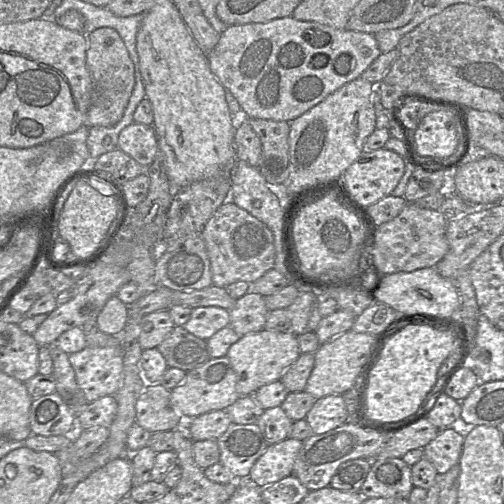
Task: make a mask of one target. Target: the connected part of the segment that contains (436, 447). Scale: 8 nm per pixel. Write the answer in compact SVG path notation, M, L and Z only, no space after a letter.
M461 426L441 429L423 448L423 458L433 465L439 476L444 475L459 463L463 443L464 429Z

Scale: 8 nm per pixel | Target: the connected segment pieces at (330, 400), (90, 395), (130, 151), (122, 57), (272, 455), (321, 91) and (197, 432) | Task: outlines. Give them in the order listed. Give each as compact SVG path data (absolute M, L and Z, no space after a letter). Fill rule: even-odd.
M328 395L317 399L305 417L314 435L329 432L349 421L341 395Z
M85 347L69 354L76 382L87 402L115 395L121 386L123 353L120 347Z
M131 123L118 136L117 148L148 167L158 150L158 140L152 125Z
M103 27L87 34L86 67L92 80L91 104L85 126L111 127L123 117L135 85L134 65L123 40L113 28Z
M287 438L268 445L252 466L246 481L264 488L292 475L294 463L301 447L302 441L294 438Z
M288 16L266 23L228 26L220 34L216 47L207 55L212 73L236 98L247 118L290 122L343 85L360 78L380 54L382 53L372 34L335 29L317 22L298 21ZM342 60L347 60L347 69L343 68L344 71L338 74L335 65Z
M218 410L192 418L184 425L184 430L192 441L217 440L231 424L227 412Z

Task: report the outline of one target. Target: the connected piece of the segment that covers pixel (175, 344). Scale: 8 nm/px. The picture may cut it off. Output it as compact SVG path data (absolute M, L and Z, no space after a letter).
M175 326L157 349L168 367L188 372L210 359L206 341L189 333L183 326Z

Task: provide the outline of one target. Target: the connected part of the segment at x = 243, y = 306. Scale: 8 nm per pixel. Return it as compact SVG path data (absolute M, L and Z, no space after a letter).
M249 291L237 299L229 310L229 326L241 336L258 332L264 329L268 312L265 298L254 291Z

